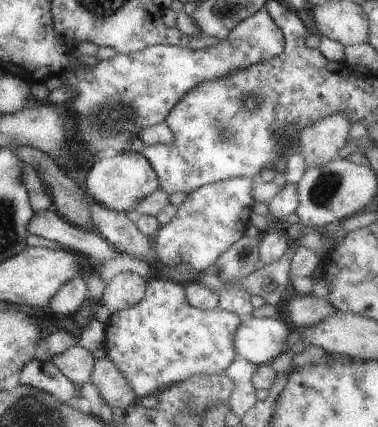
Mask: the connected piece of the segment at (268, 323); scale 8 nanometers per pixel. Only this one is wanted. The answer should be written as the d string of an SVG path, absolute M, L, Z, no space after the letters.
M252 317L236 328L234 348L238 358L256 365L271 363L286 352L290 329L286 323L275 317Z

